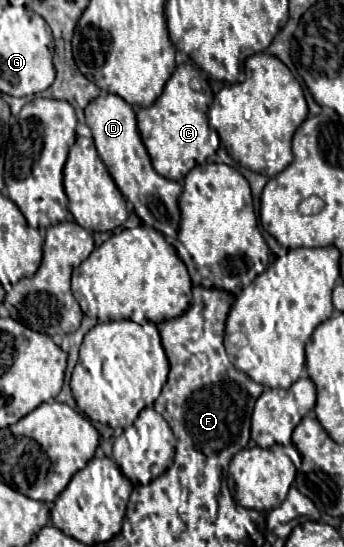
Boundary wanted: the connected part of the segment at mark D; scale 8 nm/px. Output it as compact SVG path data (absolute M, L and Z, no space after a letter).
M101 94L87 104L85 122L91 128L91 136L93 136L97 152L99 152L99 158L103 160L105 168L109 170L109 174L115 180L121 194L129 202L133 202L135 214L143 220L145 226L155 228L163 236L175 238L177 230L179 230L179 220L181 220L177 200L179 200L183 188L179 182L167 180L153 170L151 158L143 146L139 130L137 130L137 120L135 120L133 108L121 96Z

